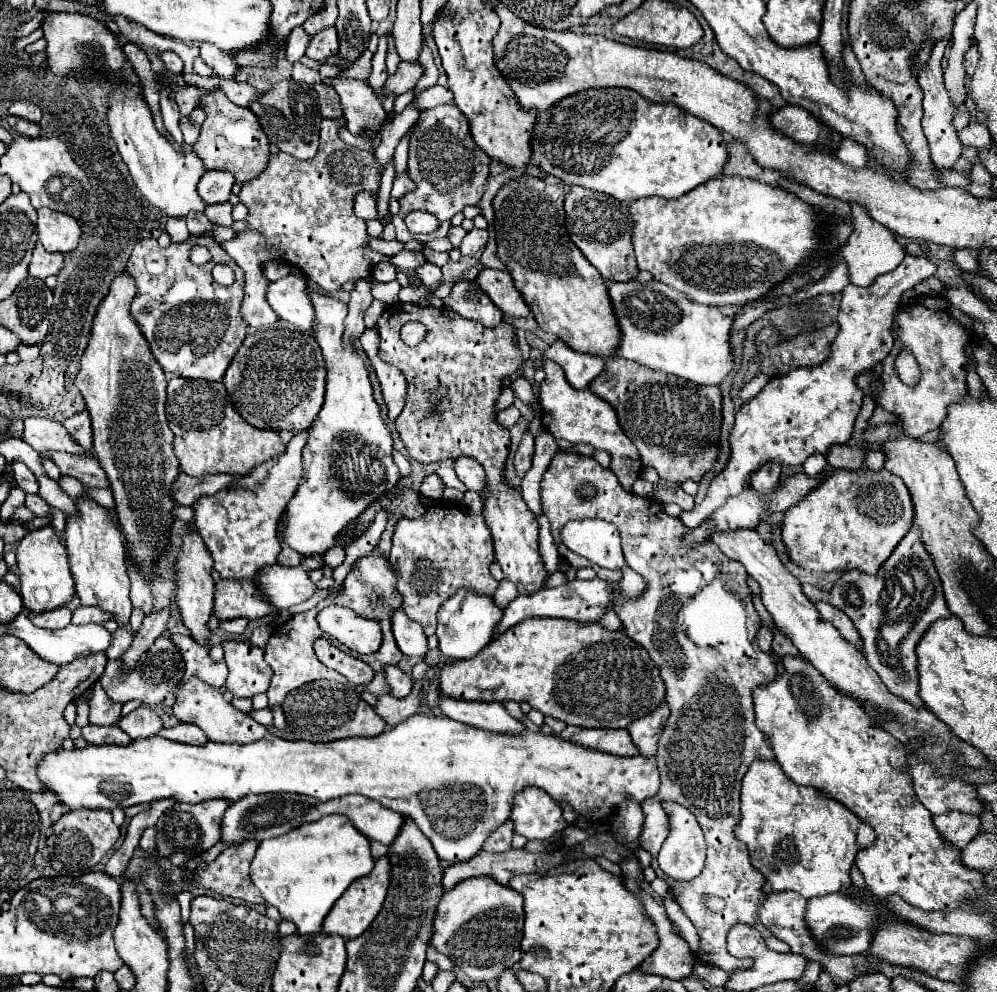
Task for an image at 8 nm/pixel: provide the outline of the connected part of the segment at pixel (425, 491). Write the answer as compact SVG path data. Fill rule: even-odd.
M429 474L425 480L423 480L423 484L421 484L421 494L425 496L425 498L429 498L429 500L439 500L441 496L443 496L443 490L445 490L445 484L443 484L443 480L437 476L437 474Z

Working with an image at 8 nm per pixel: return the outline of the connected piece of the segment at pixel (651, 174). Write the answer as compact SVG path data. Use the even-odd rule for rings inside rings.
M589 88L589 90L583 90L583 92L577 92L569 98L563 98L561 102L557 102L557 106L551 106L549 110L541 110L537 112L537 126L533 130L533 146L531 146L531 154L533 154L533 164L541 168L541 172L545 176L555 176L559 178L563 184L579 184L583 188L589 188L589 190L597 190L597 192L605 192L617 200L637 200L637 198L643 198L643 196L663 196L663 198L679 198L683 196L685 192L693 190L695 186L707 182L709 178L715 178L721 174L723 170L723 164L727 160L727 142L723 138L723 134L711 126L711 124L705 124L701 118L697 116L691 116L687 112L683 112L679 106L675 104L657 104L657 102L651 102L651 100L645 100L641 94L637 94L635 90L631 88Z

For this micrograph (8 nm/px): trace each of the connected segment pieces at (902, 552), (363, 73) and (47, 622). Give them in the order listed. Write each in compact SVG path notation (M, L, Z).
M911 526L907 536L899 542L899 546L875 576L861 570L847 570L833 584L831 592L824 592L807 583L802 588L810 600L827 602L843 610L853 620L861 634L869 666L879 674L881 682L889 688L891 694L907 700L917 708L923 706L917 694L919 680L915 668L915 646L931 622L937 618L947 618L951 612L943 598L941 580L927 550L923 548L923 542L919 540L919 530Z
M365 50L365 52L361 54L361 58L359 58L349 70L339 72L339 78L369 80L369 76L371 76L371 58L373 58L373 52L371 52L371 50Z
M67 606L63 608L55 608L55 610L47 610L41 614L29 614L25 608L23 612L29 616L29 620L39 626L39 628L47 628L47 630L57 630L57 628L65 628L71 620L71 610Z

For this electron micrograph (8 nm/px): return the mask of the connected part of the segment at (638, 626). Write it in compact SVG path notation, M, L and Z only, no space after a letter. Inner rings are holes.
M559 450L551 460L547 472L543 474L541 504L543 514L551 522L551 532L555 544L559 546L559 556L567 560L571 568L579 570L591 566L597 576L605 578L611 586L617 586L617 582L621 580L621 570L611 572L593 566L585 562L585 558L573 554L561 542L561 528L567 522L601 518L617 526L621 534L625 564L631 570L639 572L641 578L645 578L645 590L637 598L613 594L613 608L621 618L627 636L641 644L661 668L661 678L667 686L667 706L671 710L657 750L661 786L657 798L641 802L645 814L645 826L641 828L641 848L651 852L657 877L669 884L673 898L697 928L697 958L703 964L717 966L725 972L731 972L735 968L751 968L753 962L733 958L727 950L727 934L735 926L735 922L743 922L759 930L769 950L789 952L789 946L777 940L759 922L757 904L765 898L765 878L759 874L759 870L753 870L747 846L733 836L733 828L741 818L741 780L749 764L755 758L773 760L773 746L769 746L769 738L765 738L765 734L761 734L761 730L757 730L755 726L753 690L775 680L773 658L777 656L769 656L761 652L759 646L753 646L753 654L745 658L745 662L749 662L745 670L721 670L721 674L693 674L693 670L689 670L689 662L681 658L681 654L689 654L689 642L685 642L685 634L681 634L681 610L685 610L685 602L689 602L689 598L693 598L693 594L697 594L701 586L709 586L709 582L717 582L717 578L721 578L725 586L733 586L733 594L737 594L737 598L745 602L745 610L753 614L753 622L759 622L759 616L751 602L753 594L747 586L749 574L739 562L727 558L713 542L687 544L683 538L689 528L679 518L669 516L659 502L625 490L617 482L617 476L611 470L601 468L601 464L591 456ZM579 486L593 486L595 494L591 498L583 498L579 494ZM663 800L673 800L689 808L705 830L707 862L703 872L691 882L673 880L659 868L657 856L669 834L668 819L661 807ZM705 896L721 896L725 900L725 910L721 914L709 914L703 906Z

